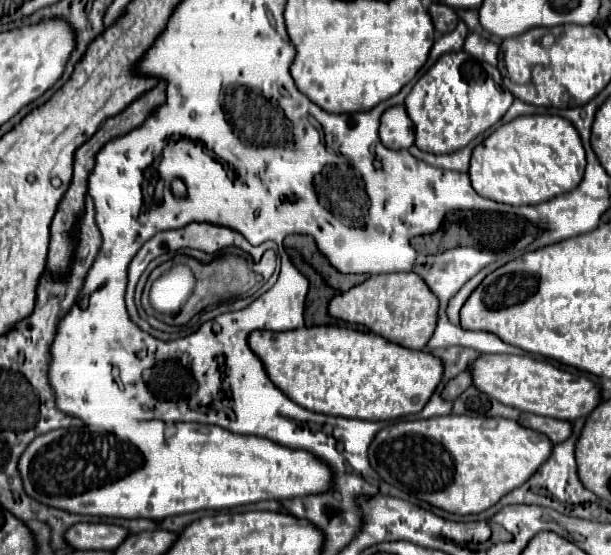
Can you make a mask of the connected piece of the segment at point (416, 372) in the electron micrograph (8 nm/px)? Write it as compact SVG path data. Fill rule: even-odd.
M313 326L287 332L255 330L249 336L249 346L261 358L269 378L279 390L283 390L299 406L319 414L343 418L353 414L355 418L361 418L361 414L377 414L377 420L397 420L401 416L421 412L443 380L443 360L439 360L437 356L423 350L409 350L373 332L359 332L351 328Z

